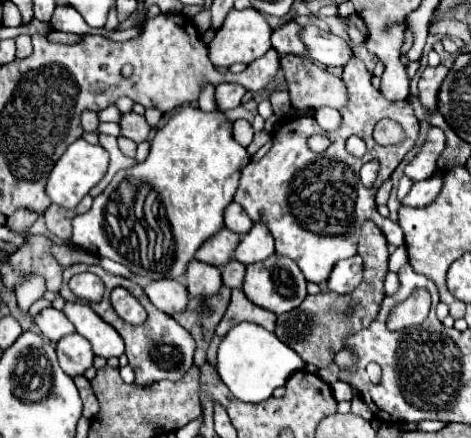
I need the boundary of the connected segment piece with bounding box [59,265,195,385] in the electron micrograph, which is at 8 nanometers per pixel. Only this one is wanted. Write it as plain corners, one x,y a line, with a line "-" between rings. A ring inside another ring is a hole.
71,265
71,267
67,267
63,271
63,283
61,291
59,291
63,299
66,301
74,301
75,295
69,289
68,285
69,279
71,279
73,275
85,273
85,271
99,275
101,281
105,283
105,295
103,295
103,299
101,299
99,303
91,303
91,307
97,311
97,315
99,315
103,321
107,321
109,325
113,325
115,331
123,337
123,341
125,341
125,355
129,357
129,365
131,365
131,369
135,371
135,377
137,377
135,383
137,383
137,385
151,385
151,383
157,381
157,377
159,377
159,381
163,381
163,379
173,379
173,377
169,377
169,373
187,373
187,371
193,367
195,341
191,339
191,333
185,331
171,315
155,309
153,303
147,299
145,291
143,291
139,285
135,285
131,279
111,275
111,273
103,271
99,265
-
115,287
125,287
125,289
145,307
145,311
147,311
147,321
145,321
143,325
137,325
137,327
135,327
135,325
129,325
129,323
125,323
125,321
113,311
113,307
111,307
111,303
109,303
109,291
113,291

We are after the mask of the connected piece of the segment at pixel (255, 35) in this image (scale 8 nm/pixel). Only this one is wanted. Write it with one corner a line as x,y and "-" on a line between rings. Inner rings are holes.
233,9
209,45
209,59
215,67
231,67
233,63
249,65
271,49
271,33
273,33
273,29
269,27
269,23
265,21
265,17
259,11

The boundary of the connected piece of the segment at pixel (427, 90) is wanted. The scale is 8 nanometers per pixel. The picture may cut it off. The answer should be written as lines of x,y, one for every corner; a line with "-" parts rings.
443,65
427,67
419,79
419,99
429,111
435,111
435,95
439,93
439,83
447,75
447,71
449,69

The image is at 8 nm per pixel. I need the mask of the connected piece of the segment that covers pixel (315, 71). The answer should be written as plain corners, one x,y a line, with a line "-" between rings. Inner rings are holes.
281,55
281,69
285,73
287,91
293,107
341,109
347,103
343,81
325,69
319,69
313,61
299,55

